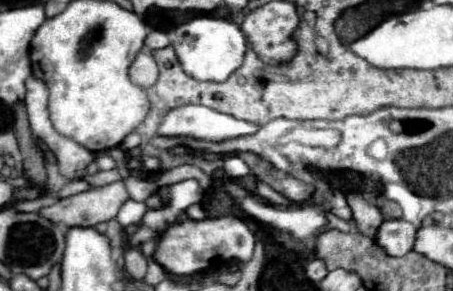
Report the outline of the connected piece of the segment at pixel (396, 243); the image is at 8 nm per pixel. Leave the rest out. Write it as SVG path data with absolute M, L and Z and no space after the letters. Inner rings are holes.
M385 219L379 225L379 231L375 235L375 243L387 253L387 255L405 255L413 249L413 241L417 235L417 227L401 221L401 219Z

